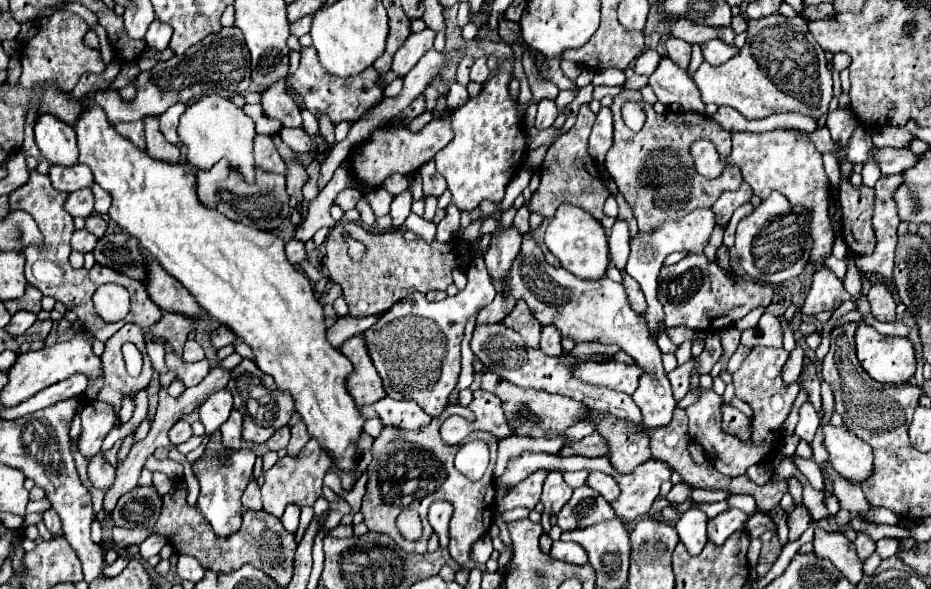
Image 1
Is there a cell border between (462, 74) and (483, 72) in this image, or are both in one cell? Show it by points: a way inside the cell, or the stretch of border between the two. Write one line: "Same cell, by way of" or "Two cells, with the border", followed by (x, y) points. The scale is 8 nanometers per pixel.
Two cells, with the border (470, 81), (470, 71), (473, 67), (473, 64), (475, 63), (475, 59)

